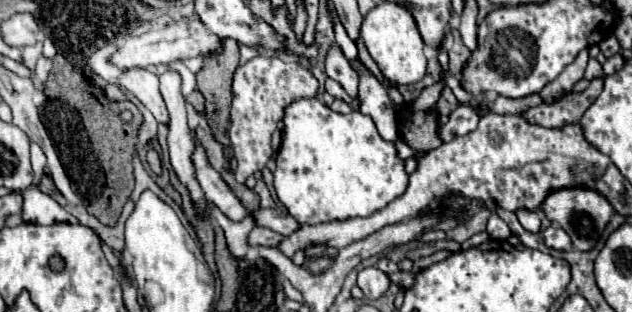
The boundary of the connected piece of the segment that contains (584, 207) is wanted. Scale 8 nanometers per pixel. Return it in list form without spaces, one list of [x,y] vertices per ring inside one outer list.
[[[564,188],[564,190],[552,192],[542,204],[542,210],[550,222],[558,222],[558,226],[566,230],[566,234],[572,238],[574,250],[580,250],[580,252],[588,252],[596,246],[598,238],[602,236],[606,224],[614,214],[612,204],[604,196],[586,188],[572,188],[572,190]]]

